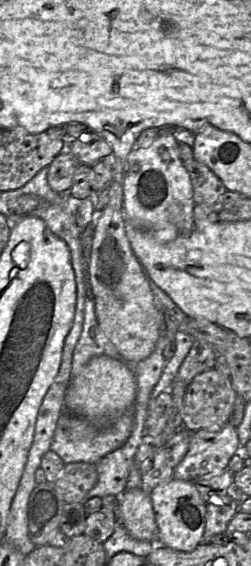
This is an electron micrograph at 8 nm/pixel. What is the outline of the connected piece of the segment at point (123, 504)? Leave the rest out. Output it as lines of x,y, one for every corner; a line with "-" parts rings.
142,488
125,490
117,495
116,520
121,521
128,533
138,540
158,540
158,528
151,496

